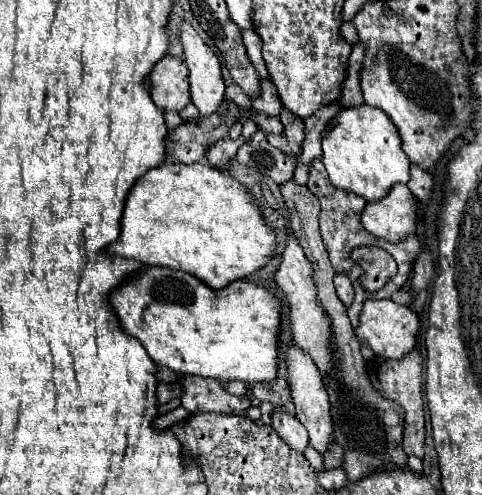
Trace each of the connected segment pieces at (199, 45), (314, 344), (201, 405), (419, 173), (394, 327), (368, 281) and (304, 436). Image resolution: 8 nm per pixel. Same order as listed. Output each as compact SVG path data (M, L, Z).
M188 22L180 24L178 40L184 50L184 62L190 70L188 80L192 102L196 104L200 114L212 114L222 104L226 88L222 82L220 60Z
M288 234L286 248L282 252L282 260L274 272L276 286L284 292L286 304L288 304L288 320L292 328L292 338L298 346L304 346L310 356L314 356L316 366L324 374L324 368L328 368L328 318L324 316L324 310L316 304L316 288L312 284L312 266L308 264L298 240L294 234Z
M180 376L176 386L182 388L182 406L188 412L220 412L220 414L244 414L250 402L228 394L222 382L200 376Z
M418 164L410 166L410 182L408 182L410 192L420 198L420 200L428 200L430 198L430 190L432 190L432 174L422 170Z
M366 300L360 312L360 324L354 328L354 336L360 344L366 344L374 350L376 356L382 358L402 358L414 348L418 332L418 316L408 308L400 306L392 300Z
M354 248L350 256L364 270L360 284L366 292L378 292L396 274L396 262L382 248Z
M274 406L272 426L280 434L280 438L286 440L286 444L290 444L290 448L294 448L296 452L304 452L308 444L308 432L294 414L290 414L282 406Z

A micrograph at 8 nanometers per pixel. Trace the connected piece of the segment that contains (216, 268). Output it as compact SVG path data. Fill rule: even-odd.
M162 162L158 168L150 168L142 174L128 192L122 212L120 238L108 246L108 256L120 256L138 260L144 266L164 266L184 270L200 278L210 288L224 288L238 278L246 278L254 270L262 268L276 248L276 236L262 220L252 196L228 174L222 174L208 162L196 162L190 166Z

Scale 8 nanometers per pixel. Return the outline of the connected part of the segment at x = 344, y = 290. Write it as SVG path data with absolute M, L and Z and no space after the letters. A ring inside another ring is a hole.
M336 274L336 276L334 276L334 286L336 286L338 298L342 300L342 304L344 304L344 306L350 306L350 304L352 304L352 298L354 298L354 288L352 288L348 276Z

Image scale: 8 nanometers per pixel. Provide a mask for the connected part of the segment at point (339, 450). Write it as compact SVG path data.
M335 442L331 443L323 454L323 464L326 469L341 467L343 459L344 449Z

